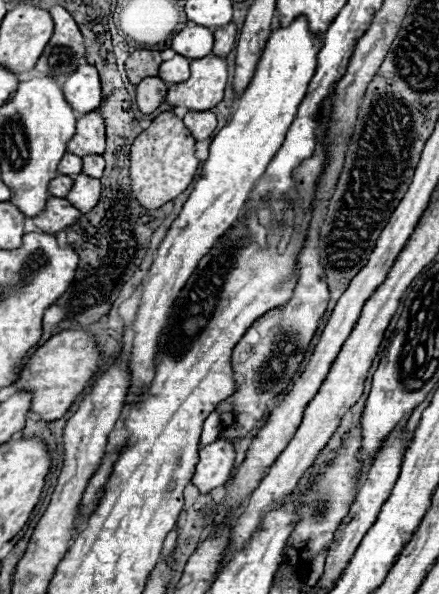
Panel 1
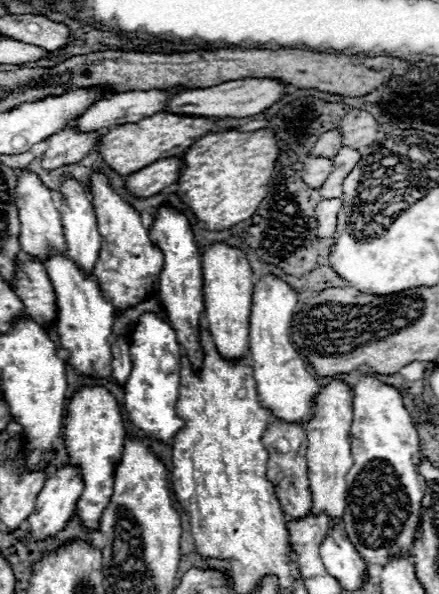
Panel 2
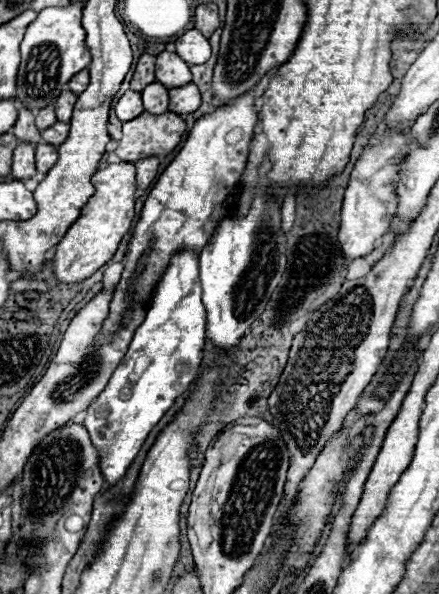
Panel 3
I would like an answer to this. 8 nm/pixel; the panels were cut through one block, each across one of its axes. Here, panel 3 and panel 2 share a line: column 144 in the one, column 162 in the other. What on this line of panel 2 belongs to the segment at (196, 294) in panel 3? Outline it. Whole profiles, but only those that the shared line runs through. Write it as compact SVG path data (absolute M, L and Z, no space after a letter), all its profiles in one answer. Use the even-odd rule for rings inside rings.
M144 312L130 334L130 358L132 372L126 382L124 406L132 422L142 428L144 434L168 442L184 426L184 420L176 414L182 352L172 324L162 320L162 316L156 312Z

